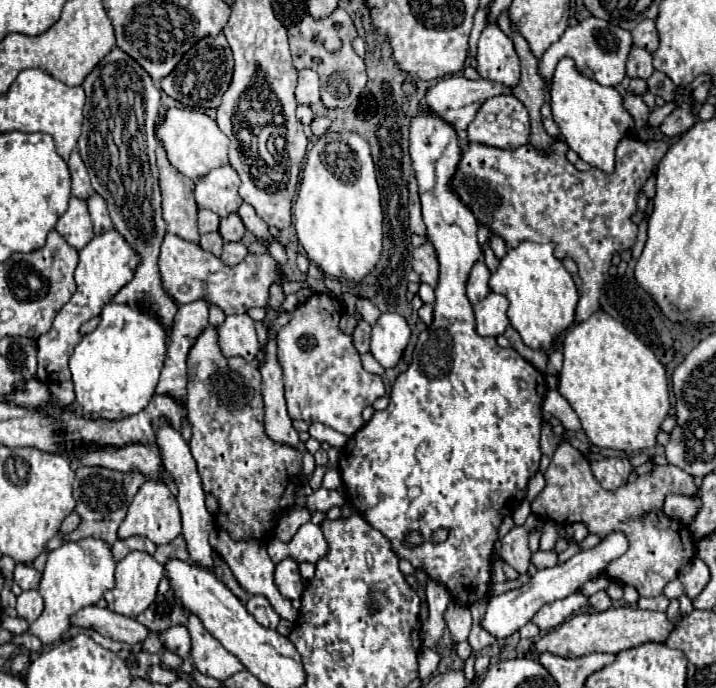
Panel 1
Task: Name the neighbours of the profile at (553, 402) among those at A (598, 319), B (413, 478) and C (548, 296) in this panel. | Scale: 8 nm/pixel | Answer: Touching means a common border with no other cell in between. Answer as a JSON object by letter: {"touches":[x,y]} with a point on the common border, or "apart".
{"A":{"touches":[571,407]},"B":{"touches":[542,405]},"C":"apart"}

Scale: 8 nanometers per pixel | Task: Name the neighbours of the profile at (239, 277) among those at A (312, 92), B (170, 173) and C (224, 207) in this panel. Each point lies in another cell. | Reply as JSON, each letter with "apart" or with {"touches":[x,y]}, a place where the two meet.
{"A":"apart","B":{"touches":[182,238]},"C":"apart"}

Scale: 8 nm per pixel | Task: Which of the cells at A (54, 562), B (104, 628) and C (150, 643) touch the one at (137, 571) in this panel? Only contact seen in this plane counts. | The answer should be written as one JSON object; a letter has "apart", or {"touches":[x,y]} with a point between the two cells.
{"A":{"touches":[114,580]},"B":{"touches":[121,614]},"C":"apart"}

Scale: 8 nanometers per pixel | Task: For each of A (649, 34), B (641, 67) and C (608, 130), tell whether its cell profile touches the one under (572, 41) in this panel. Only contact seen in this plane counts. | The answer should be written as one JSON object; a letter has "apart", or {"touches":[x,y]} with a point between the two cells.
{"A":{"touches":[631,37]},"B":{"touches":[626,59]},"C":{"touches":[577,71]}}

